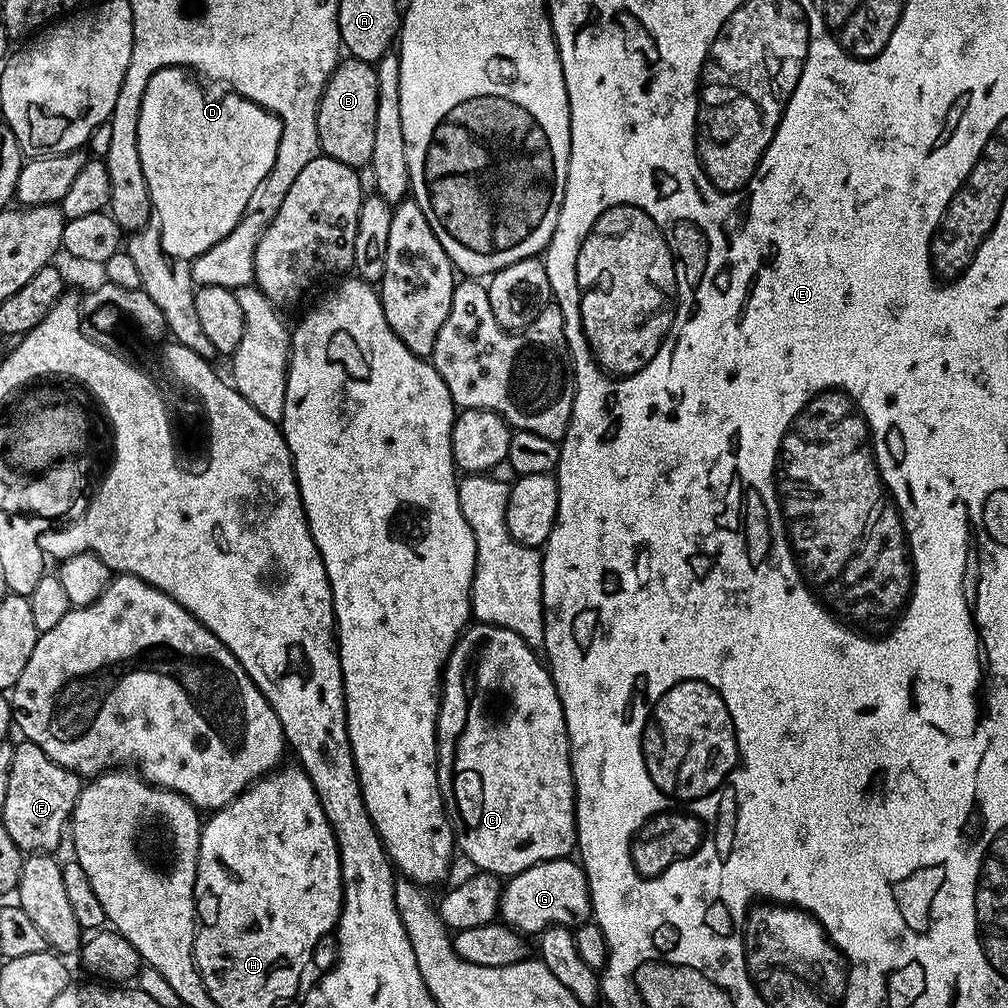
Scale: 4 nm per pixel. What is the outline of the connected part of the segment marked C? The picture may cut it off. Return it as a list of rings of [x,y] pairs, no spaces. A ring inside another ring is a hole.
[[[473,623],[460,633],[456,644],[452,648],[452,653],[448,655],[448,663],[444,665],[444,675],[442,677],[442,687],[440,690],[440,709],[438,710],[438,718],[436,719],[436,773],[438,774],[438,782],[440,783],[440,793],[444,799],[444,810],[448,814],[448,821],[452,823],[452,834],[454,844],[457,849],[464,851],[464,856],[481,872],[491,872],[492,875],[501,878],[511,878],[522,870],[526,870],[535,864],[541,864],[547,860],[563,860],[573,855],[576,843],[576,787],[572,781],[572,754],[568,750],[568,727],[566,726],[566,718],[562,710],[562,702],[558,698],[558,690],[552,681],[552,673],[548,671],[545,661],[538,657],[537,649],[530,647],[526,642],[522,642],[522,638],[518,638],[518,634],[514,634],[514,630],[506,630],[502,626],[494,626],[493,624]]]

